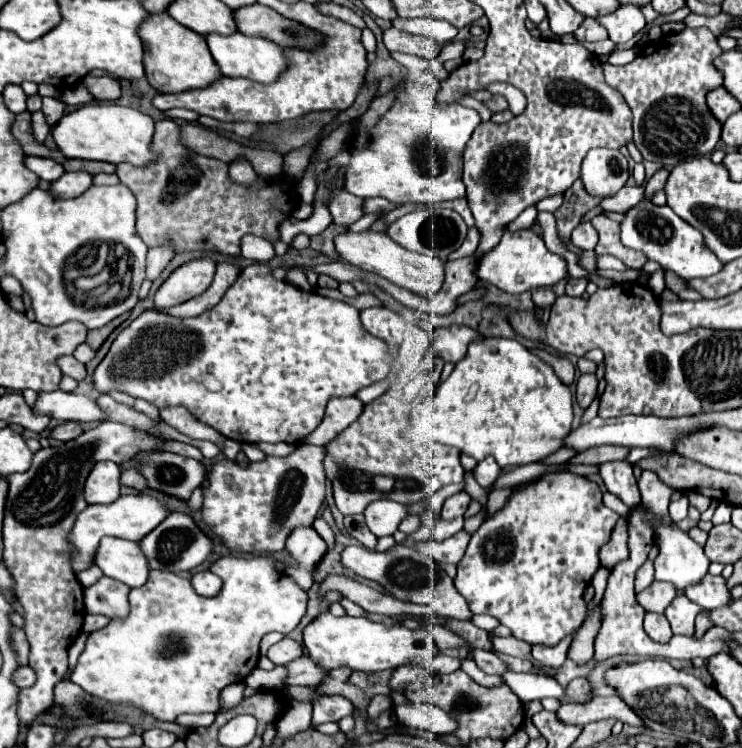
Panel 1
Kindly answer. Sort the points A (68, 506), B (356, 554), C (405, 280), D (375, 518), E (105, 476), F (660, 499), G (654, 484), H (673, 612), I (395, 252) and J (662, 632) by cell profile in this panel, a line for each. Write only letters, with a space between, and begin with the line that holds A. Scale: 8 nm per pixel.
A
B
C I
D
E
F G
H
J

